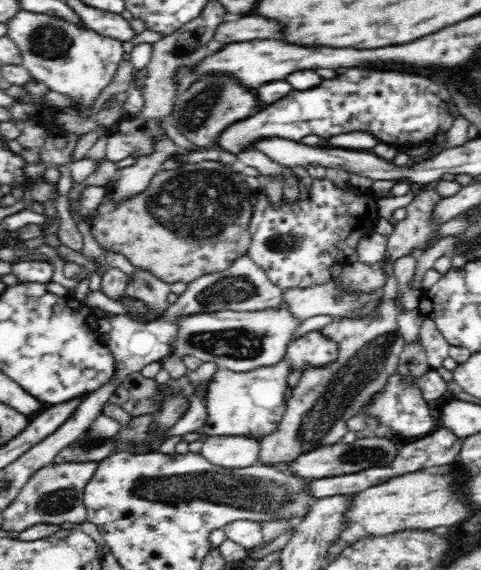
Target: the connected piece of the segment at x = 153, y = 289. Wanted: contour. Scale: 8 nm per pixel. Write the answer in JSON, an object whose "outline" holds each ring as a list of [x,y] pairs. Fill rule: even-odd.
{"outline":[[[136,270],[136,275],[127,283],[126,295],[145,303],[147,310],[143,314],[129,313],[129,319],[137,323],[150,323],[163,316],[171,306],[167,296],[172,292],[171,285],[155,277],[149,271]]]}

